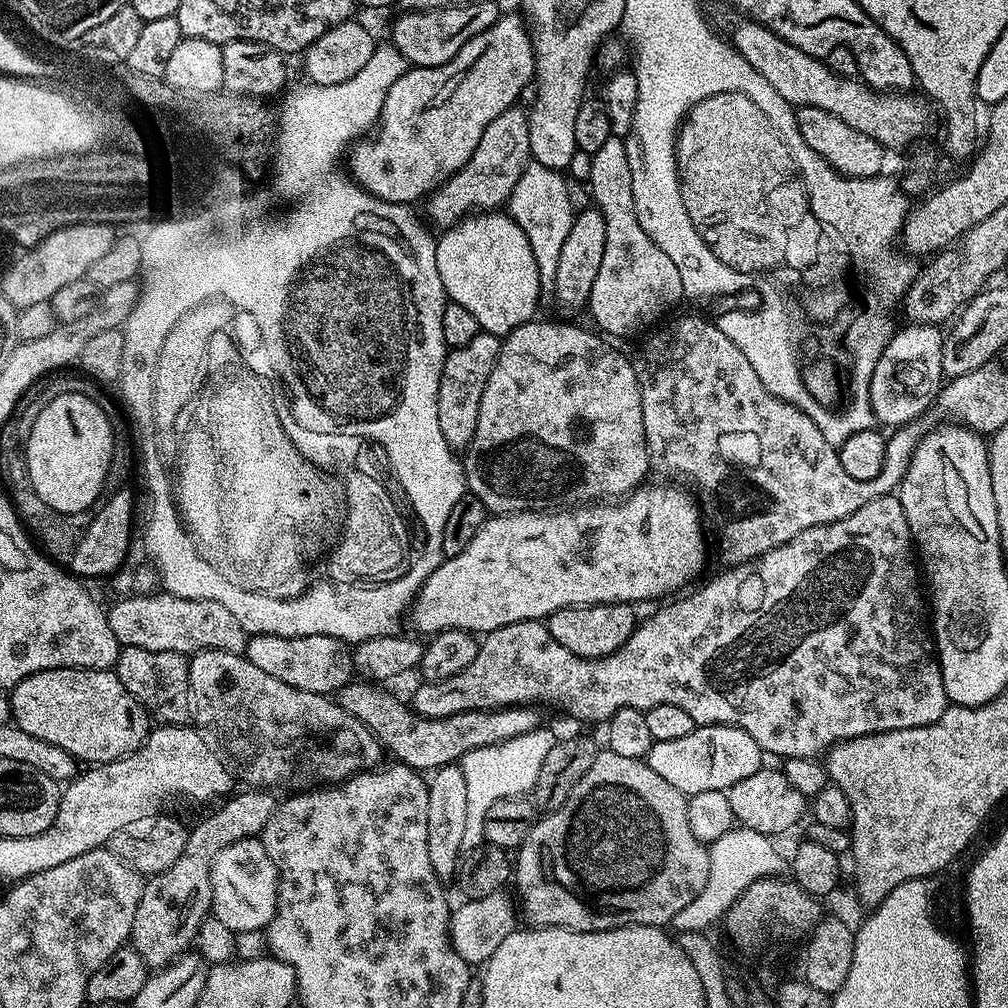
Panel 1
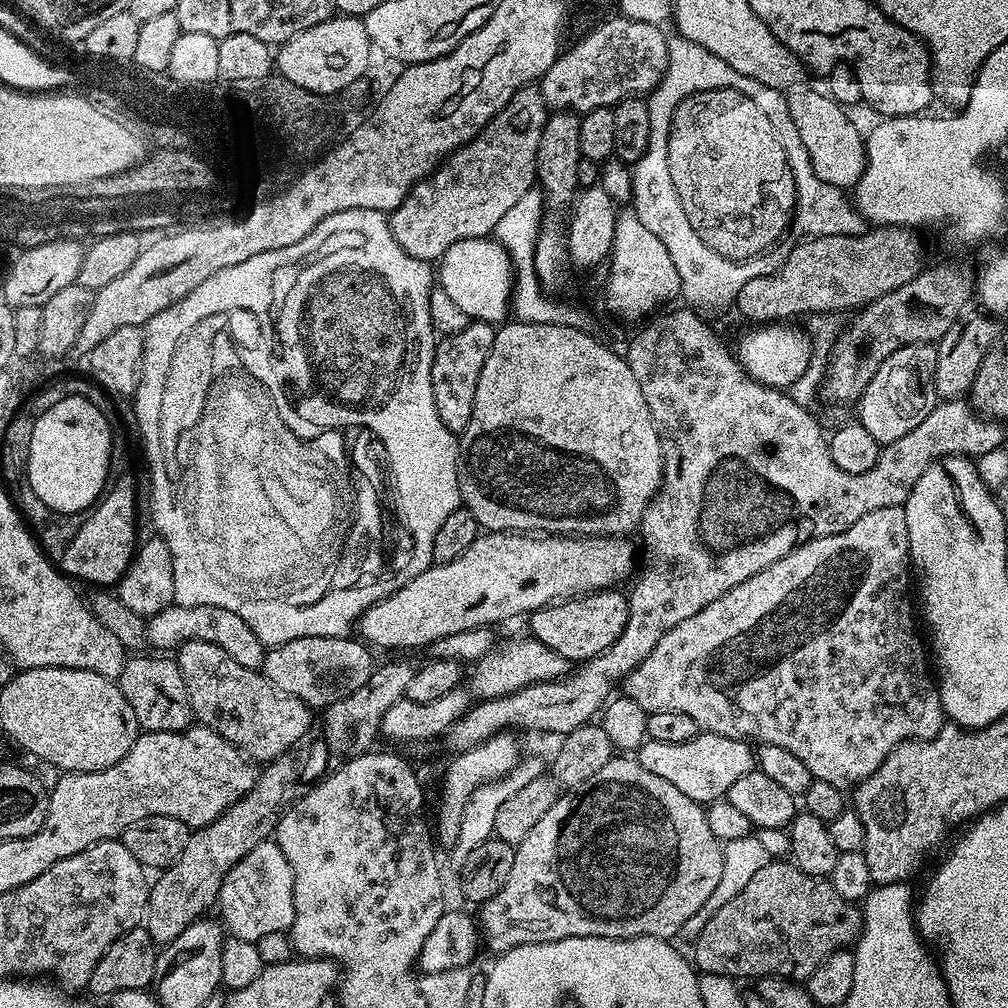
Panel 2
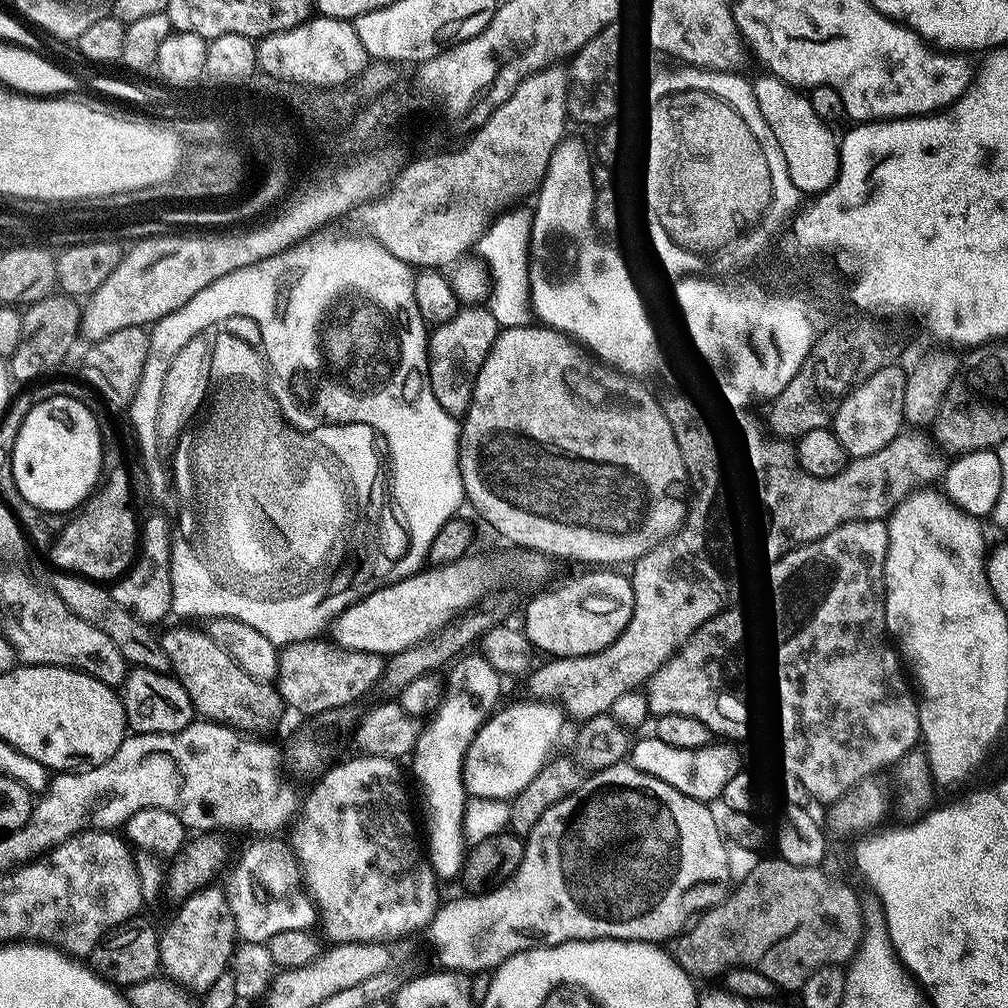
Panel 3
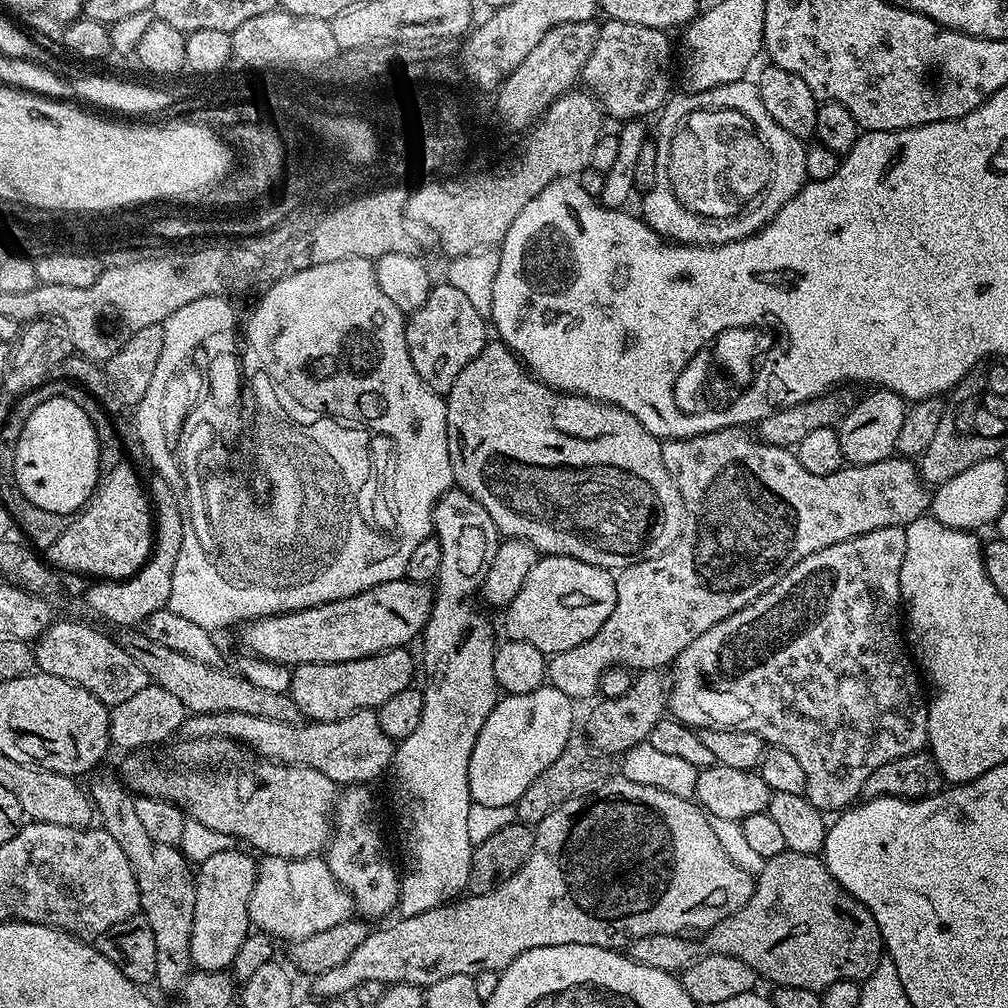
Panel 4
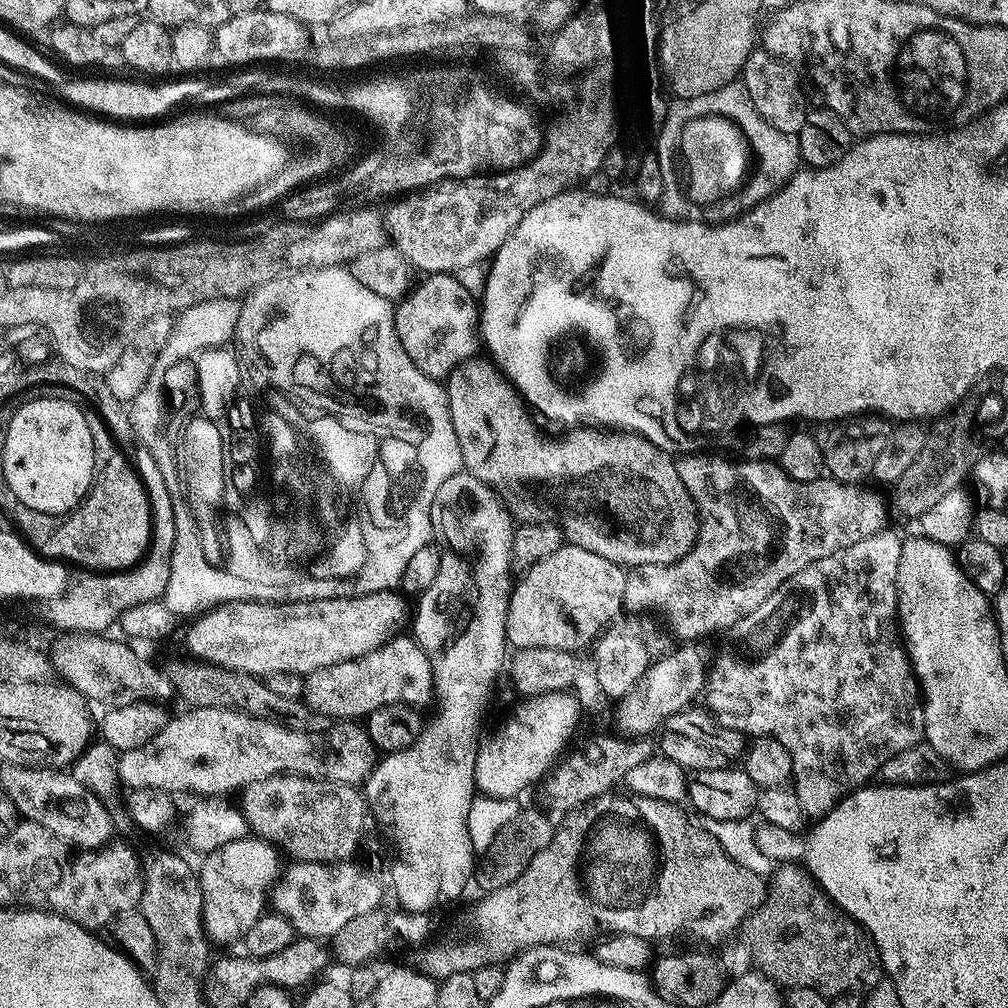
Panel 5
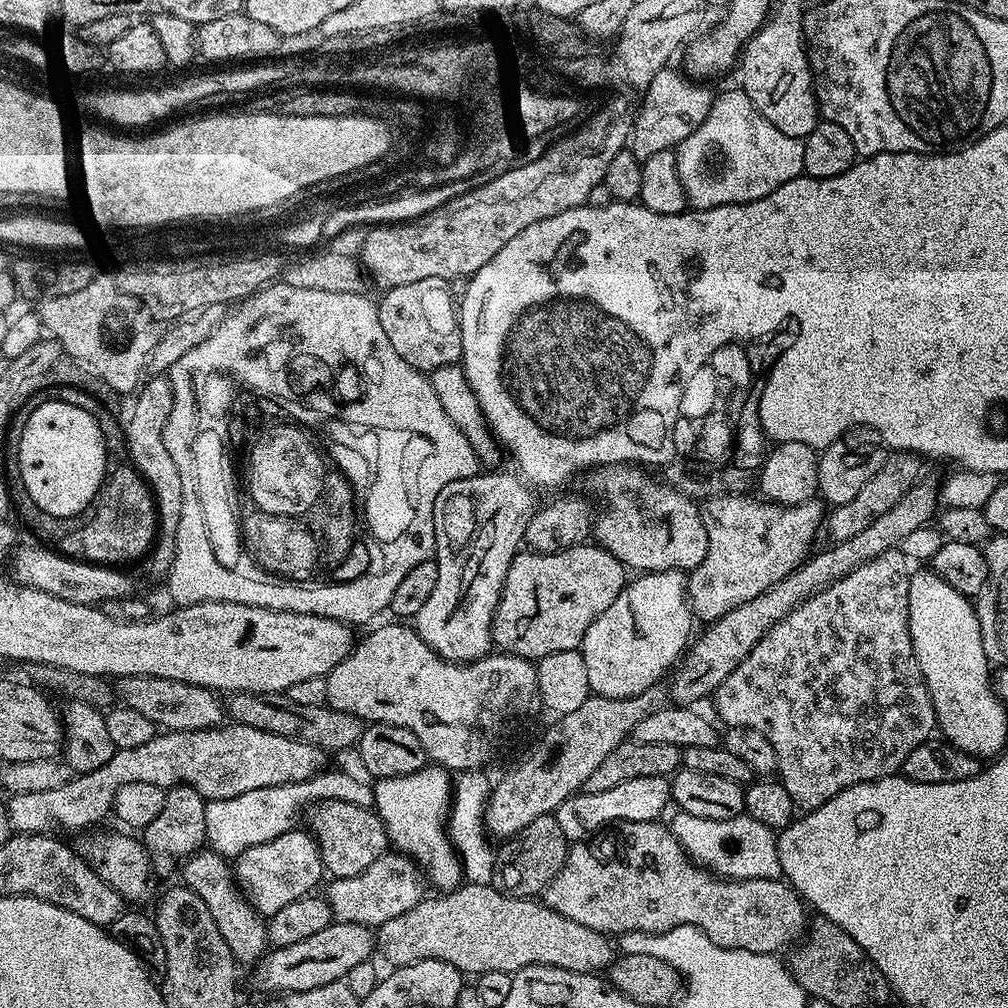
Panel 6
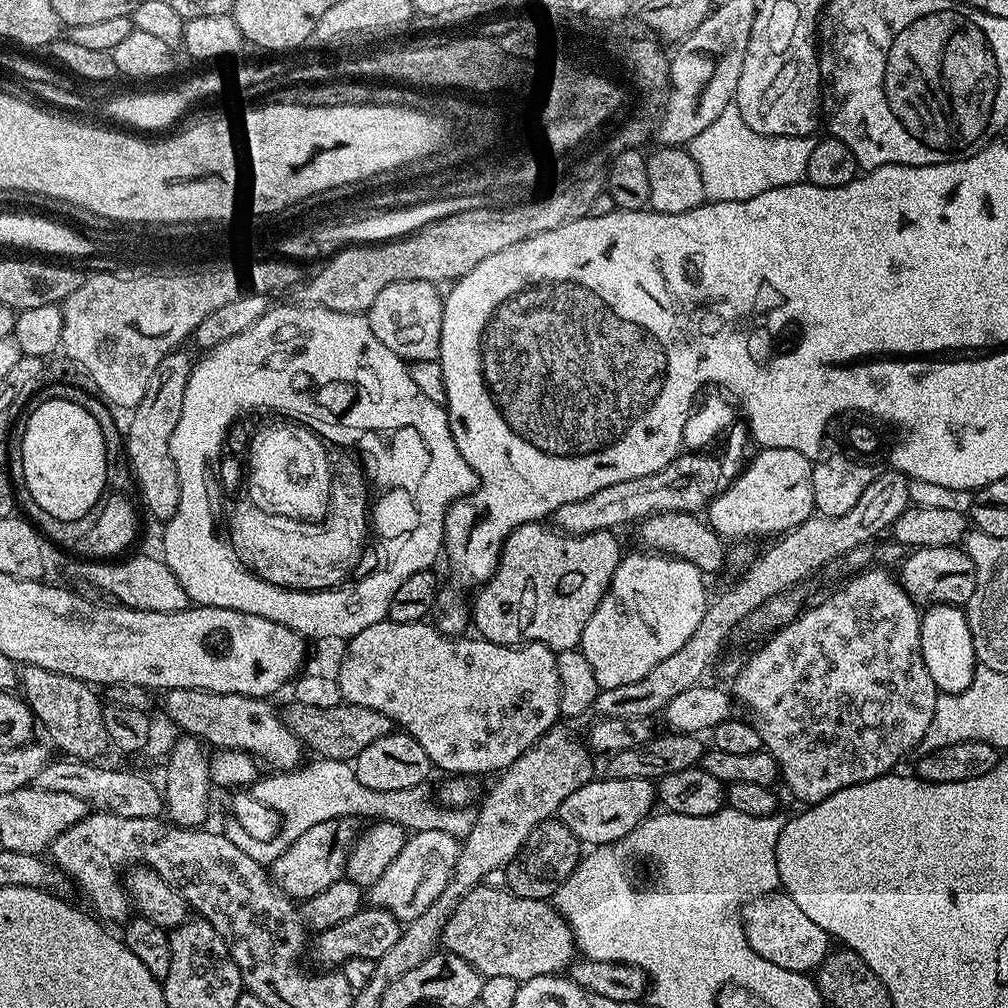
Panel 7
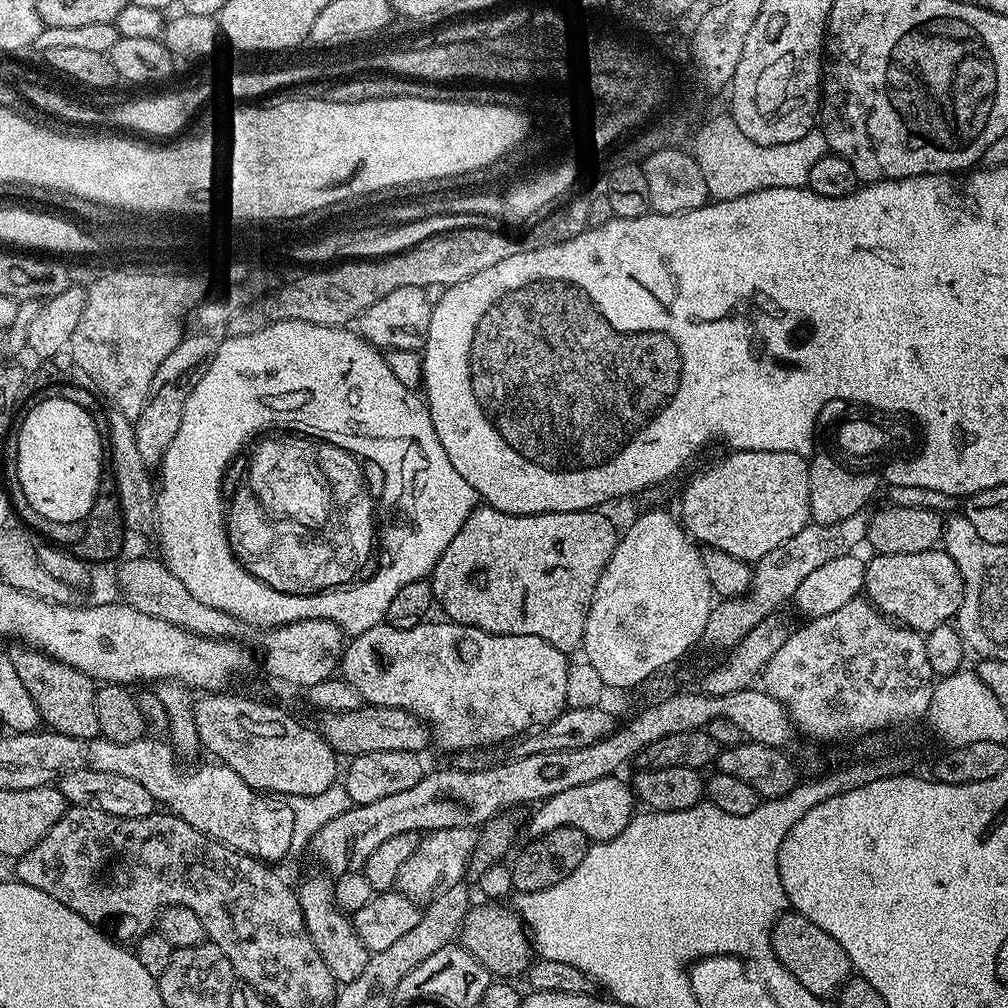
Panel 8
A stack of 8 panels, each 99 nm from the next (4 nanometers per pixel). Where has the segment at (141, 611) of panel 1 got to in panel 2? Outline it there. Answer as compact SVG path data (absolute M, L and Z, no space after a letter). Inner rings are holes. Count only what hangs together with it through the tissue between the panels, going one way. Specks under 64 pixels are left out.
M173 602L166 610L147 617L146 640L149 645L153 644L156 647L153 649L156 650L175 650L191 640L210 642L226 650L226 654L230 654L234 662L254 669L263 665L266 651L266 645L260 641L258 634L254 634L250 626L246 626L246 622L242 622L242 618L238 618L235 608L226 608L220 602L202 606L182 606Z

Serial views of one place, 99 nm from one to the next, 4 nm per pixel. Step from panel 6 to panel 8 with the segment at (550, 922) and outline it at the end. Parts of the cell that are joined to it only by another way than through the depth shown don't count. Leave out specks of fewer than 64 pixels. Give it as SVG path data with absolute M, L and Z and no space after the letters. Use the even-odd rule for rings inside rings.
M484 902L481 908L473 907L464 919L464 926L460 930L459 939L462 947L486 970L496 978L516 978L519 974L527 973L528 965L534 959L534 945L530 939L530 933L524 927L524 921L520 919L519 912L511 907L499 908L499 903Z

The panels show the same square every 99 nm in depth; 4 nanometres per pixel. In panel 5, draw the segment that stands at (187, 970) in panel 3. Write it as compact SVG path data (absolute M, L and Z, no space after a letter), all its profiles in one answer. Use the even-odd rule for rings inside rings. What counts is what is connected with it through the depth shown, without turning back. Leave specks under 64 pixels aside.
M249 834L234 842L226 842L226 846L203 857L204 865L198 868L198 875L204 899L204 931L213 941L239 941L244 933L250 930L250 926L254 926L254 922L258 922L258 918L264 915L270 904L270 893L277 887L282 876L280 855L282 855L281 849L275 844L269 840L262 840L255 834Z

